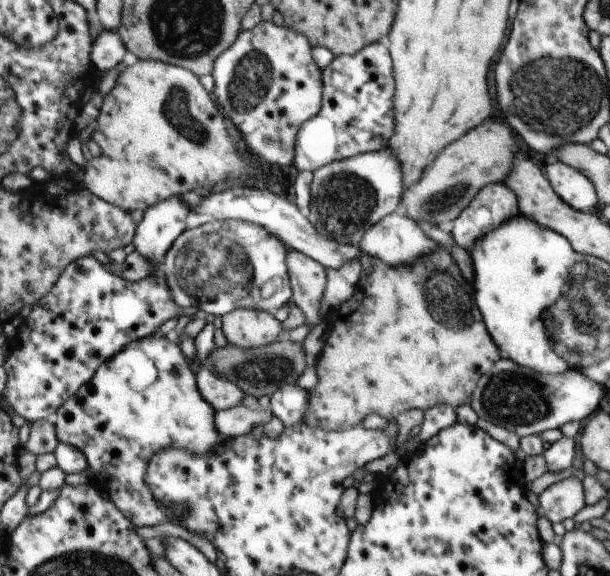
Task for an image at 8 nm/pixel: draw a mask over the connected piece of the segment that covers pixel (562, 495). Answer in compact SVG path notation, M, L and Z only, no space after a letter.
M571 473L538 495L538 512L551 523L573 519L583 506L583 486L577 478L571 477Z

